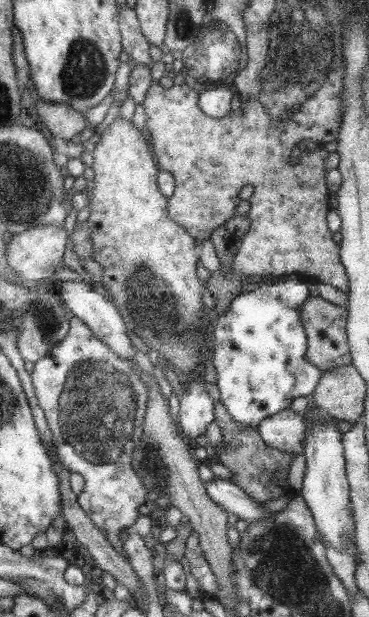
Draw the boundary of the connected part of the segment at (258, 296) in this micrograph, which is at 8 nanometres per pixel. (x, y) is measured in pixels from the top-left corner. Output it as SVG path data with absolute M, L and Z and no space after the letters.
M283 275L282 277L279 277L279 282L275 282L275 284L271 284L271 286L263 285L261 289L257 291L237 295L232 300L228 310L225 311L224 314L219 315L218 322L214 326L213 339L215 344L215 354L213 362L218 374L217 386L220 392L220 401L228 408L228 413L232 416L231 418L233 418L235 422L245 424L245 426L257 430L265 419L290 408L290 404L295 398L299 398L299 396L310 398L312 392L316 390L323 371L308 360L308 335L300 317L300 306L312 296L312 292L314 292L313 287L305 284L305 282L301 282L297 276Z

